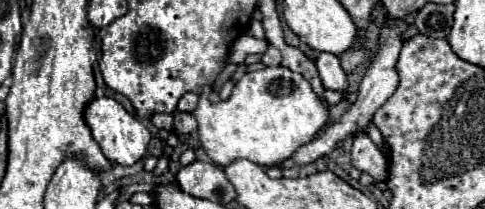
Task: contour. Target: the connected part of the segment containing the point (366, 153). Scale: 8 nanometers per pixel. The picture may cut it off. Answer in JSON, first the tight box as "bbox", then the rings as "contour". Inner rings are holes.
{"bbox":[352,134,388,182],"contour":[[[356,134],[352,144],[352,166],[360,172],[368,172],[374,182],[386,180],[388,176],[388,160],[386,156],[376,148],[376,144],[364,134]]]}

